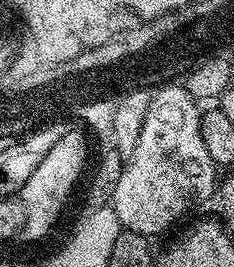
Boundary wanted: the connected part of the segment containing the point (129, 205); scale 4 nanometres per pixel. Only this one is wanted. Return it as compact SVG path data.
M168 84L154 91L141 136L110 197L123 230L148 236L163 234L182 214L216 197L217 167L201 140L200 115L200 103L182 85Z

